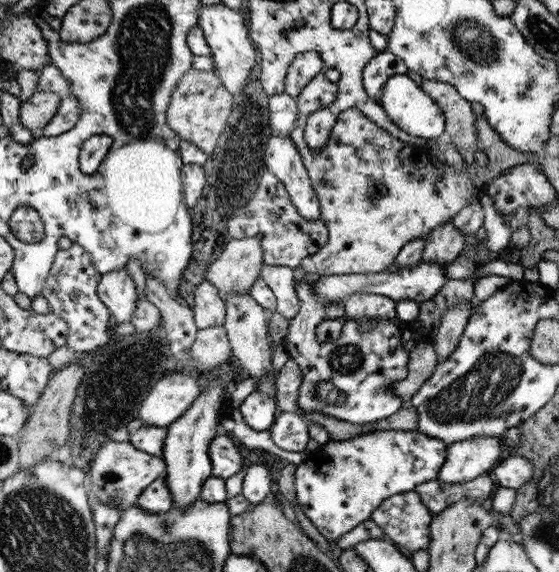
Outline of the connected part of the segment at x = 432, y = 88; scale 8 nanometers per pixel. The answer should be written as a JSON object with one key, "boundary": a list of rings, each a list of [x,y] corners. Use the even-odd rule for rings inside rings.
{"boundary":[[[423,79],[421,88],[440,106],[444,114],[444,137],[456,145],[465,163],[473,165],[477,133],[471,101],[464,99],[453,85],[438,80]]]}

